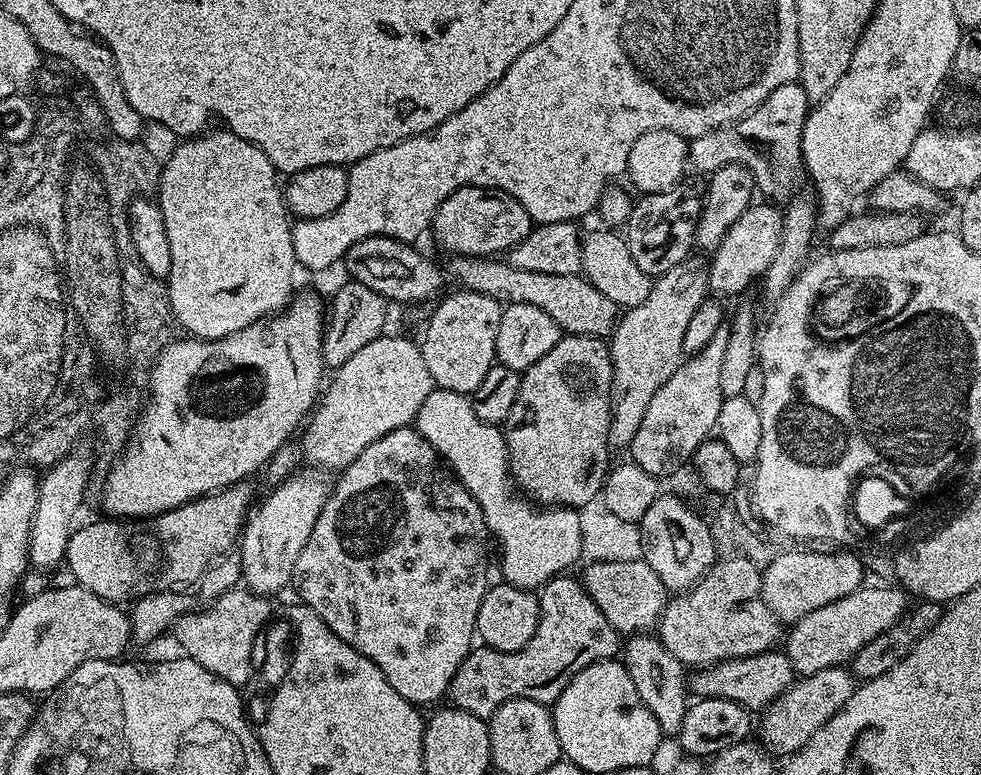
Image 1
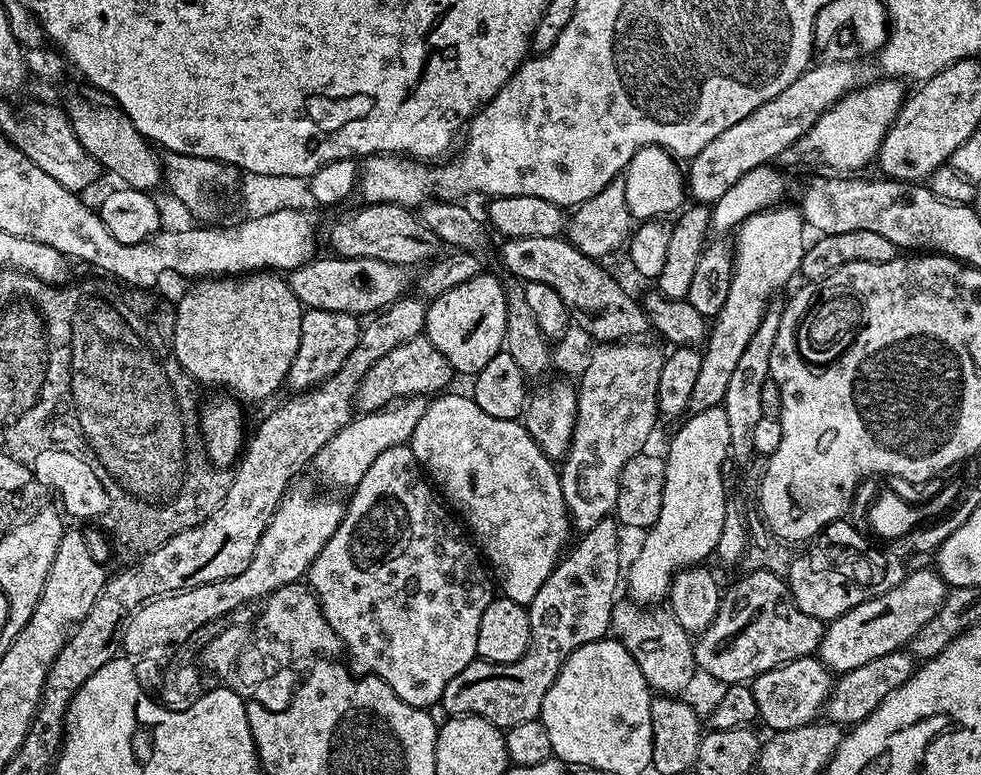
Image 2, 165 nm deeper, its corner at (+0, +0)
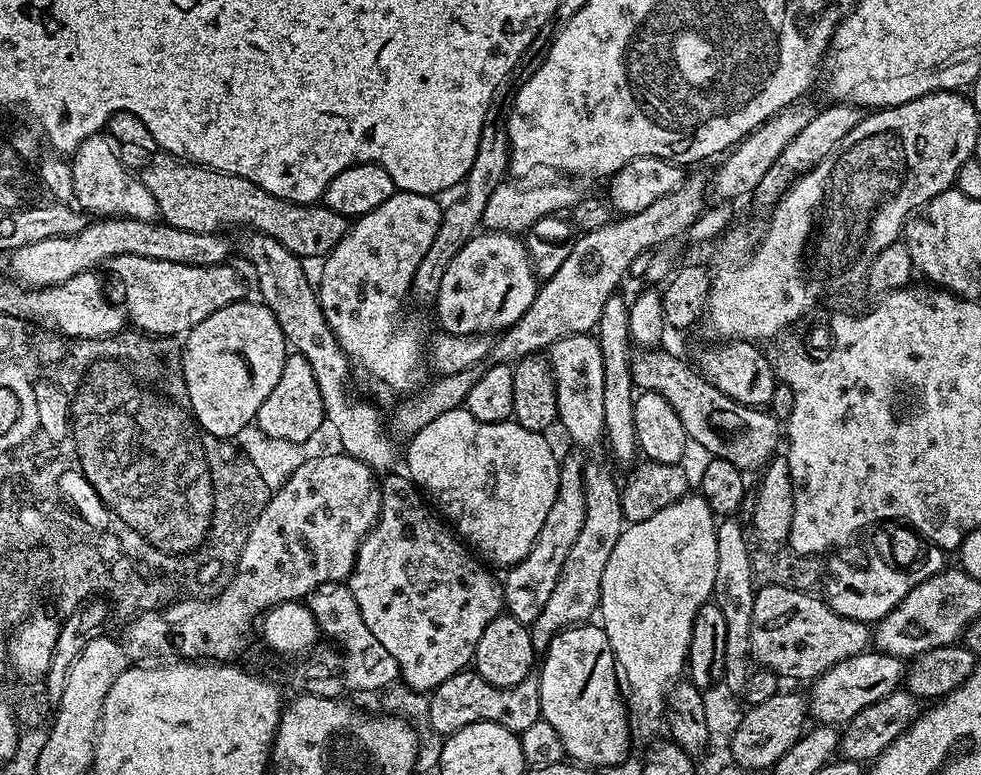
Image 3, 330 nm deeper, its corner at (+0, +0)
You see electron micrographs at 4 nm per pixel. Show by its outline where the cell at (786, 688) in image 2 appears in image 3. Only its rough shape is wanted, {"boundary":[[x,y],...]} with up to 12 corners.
{"boundary":[[865,650],[811,681],[817,725],[843,726],[897,691],[901,657]]}

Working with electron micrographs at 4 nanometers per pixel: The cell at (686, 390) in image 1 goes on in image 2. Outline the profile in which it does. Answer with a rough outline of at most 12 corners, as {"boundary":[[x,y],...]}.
{"boundary":[[777,206],[735,229],[692,412],[726,386],[775,292],[800,271],[806,225]]}

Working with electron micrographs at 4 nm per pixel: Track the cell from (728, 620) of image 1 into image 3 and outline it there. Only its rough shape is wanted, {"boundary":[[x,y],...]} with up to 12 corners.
{"boundary":[[756,589],[752,654],[811,682],[865,651],[869,625],[819,595]]}

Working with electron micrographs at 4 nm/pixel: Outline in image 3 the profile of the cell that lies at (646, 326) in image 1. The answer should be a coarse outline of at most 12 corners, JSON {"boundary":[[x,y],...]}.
{"boundary":[[565,459],[530,554],[507,569],[507,615],[542,614],[585,518],[584,469]]}

